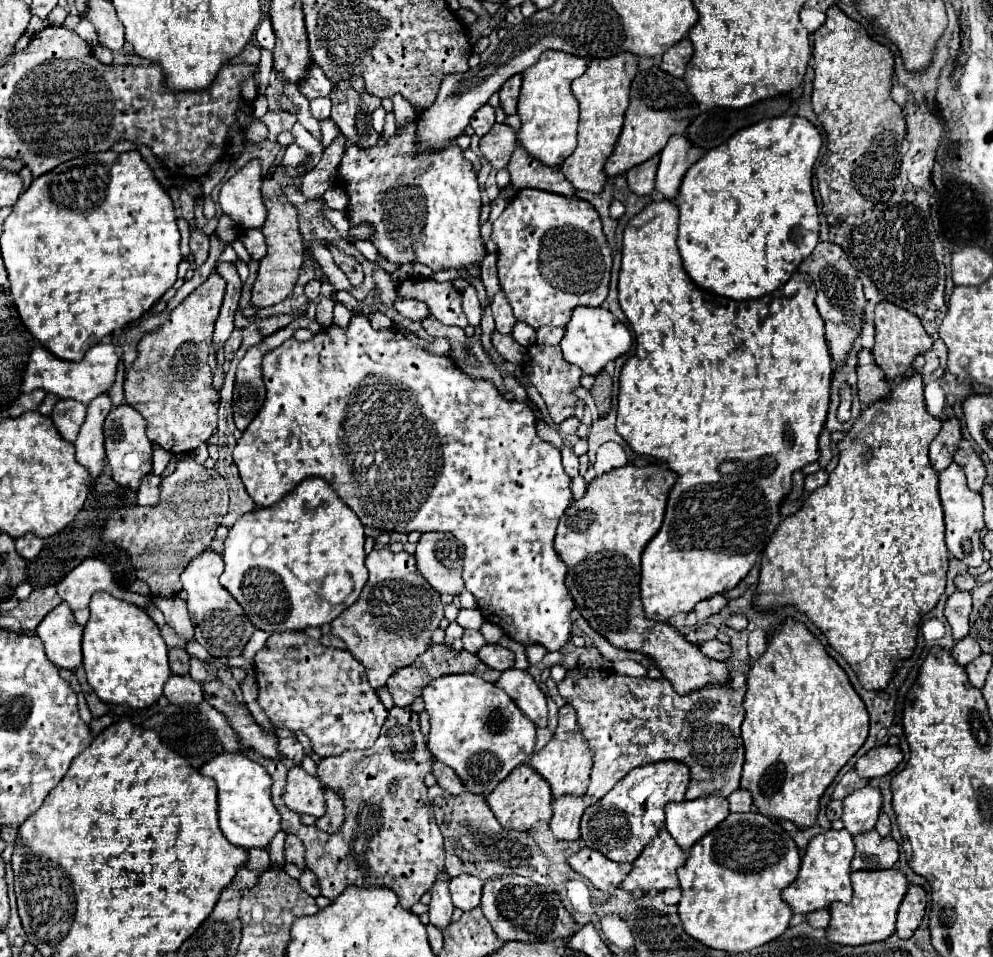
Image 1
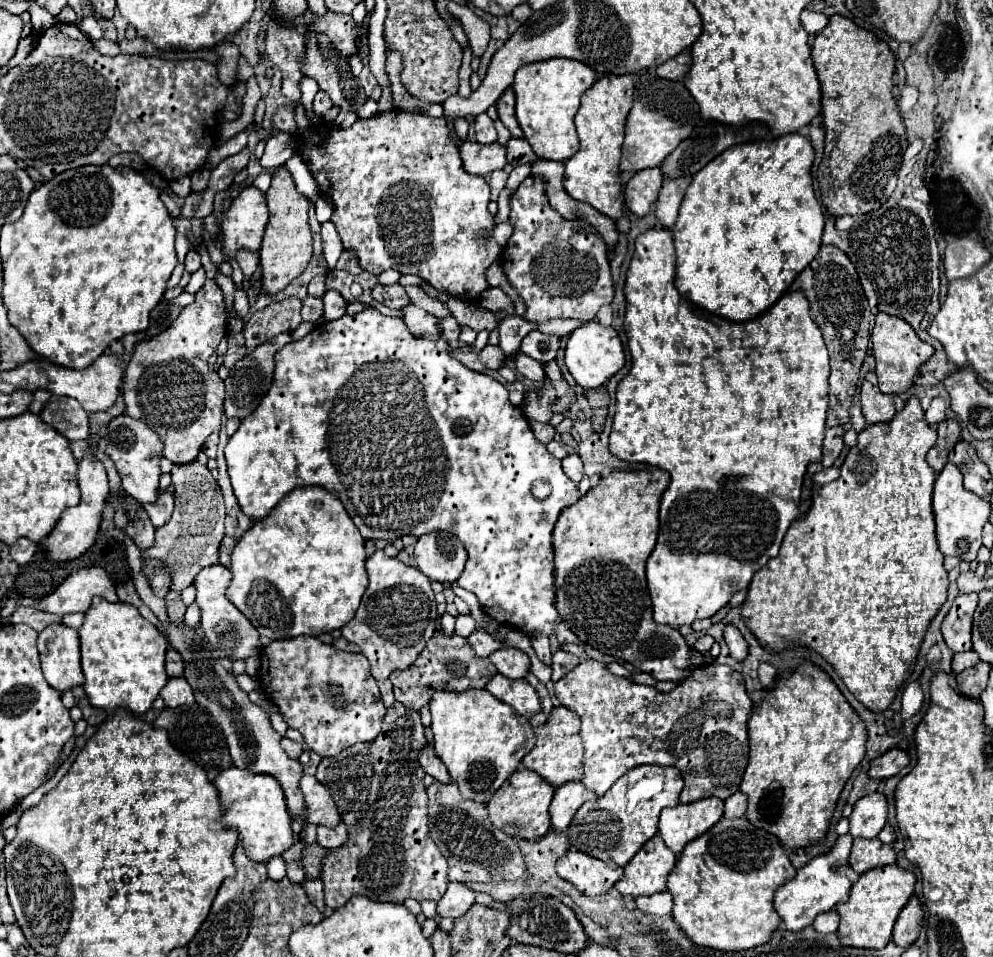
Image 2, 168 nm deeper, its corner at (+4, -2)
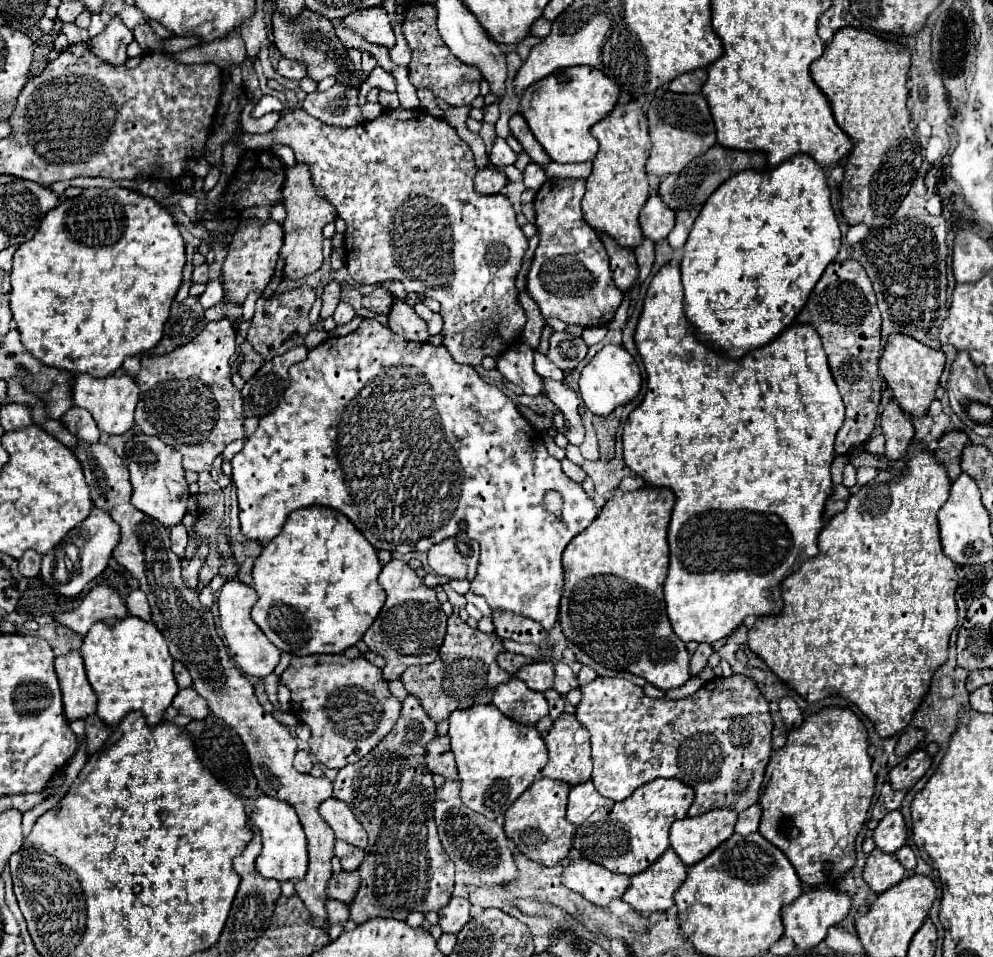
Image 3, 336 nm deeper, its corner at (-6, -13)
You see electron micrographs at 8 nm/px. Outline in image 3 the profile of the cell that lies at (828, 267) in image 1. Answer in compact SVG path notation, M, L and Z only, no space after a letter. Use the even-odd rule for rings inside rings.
M854 259L830 263L810 293L808 303L796 317L796 323L812 325L822 339L832 377L846 405L846 419L836 435L834 451L838 455L848 455L854 447L864 445L874 431L878 417L876 409L882 397L882 379L878 373L878 361L882 355L880 311L876 307L872 283L862 265Z

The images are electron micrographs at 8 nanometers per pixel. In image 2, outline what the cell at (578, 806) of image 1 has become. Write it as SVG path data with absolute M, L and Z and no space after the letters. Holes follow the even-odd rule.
M570 782L570 784L562 784L556 788L552 804L550 804L550 818L552 818L552 828L556 832L564 832L574 814L578 812L578 808L588 802L588 800L596 800L598 796L590 790L586 790L582 786L582 782Z

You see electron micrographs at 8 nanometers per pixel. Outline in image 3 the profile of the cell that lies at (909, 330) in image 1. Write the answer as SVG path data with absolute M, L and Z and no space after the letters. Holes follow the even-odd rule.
M894 333L892 337L888 337L888 343L880 357L880 375L892 389L894 399L898 401L902 411L922 417L928 413L930 403L934 401L934 393L944 371L944 363L946 363L944 351L924 347L916 339L908 339L908 337L902 337L900 333Z

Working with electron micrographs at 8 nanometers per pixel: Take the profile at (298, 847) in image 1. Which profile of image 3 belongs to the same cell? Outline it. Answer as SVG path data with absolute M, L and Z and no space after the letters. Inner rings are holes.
M334 873L330 887L328 887L328 895L330 899L338 899L342 903L350 903L356 897L356 891L360 887L360 873Z

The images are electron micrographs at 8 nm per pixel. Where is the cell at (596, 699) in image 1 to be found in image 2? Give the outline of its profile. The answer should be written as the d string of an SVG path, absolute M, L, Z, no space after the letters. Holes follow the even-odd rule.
M588 658L560 678L554 692L558 702L582 720L582 784L598 796L606 794L622 774L642 764L676 766L684 774L682 804L708 796L726 800L740 788L748 762L746 720L752 712L752 700L746 694L742 674L730 666L698 666L674 690L662 693L655 687L614 676L604 664Z

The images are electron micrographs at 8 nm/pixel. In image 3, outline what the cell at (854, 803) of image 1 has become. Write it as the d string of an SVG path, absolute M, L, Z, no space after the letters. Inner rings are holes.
M900 811L888 813L874 831L874 841L882 851L896 853L902 845L906 845L908 833L904 825L904 817Z

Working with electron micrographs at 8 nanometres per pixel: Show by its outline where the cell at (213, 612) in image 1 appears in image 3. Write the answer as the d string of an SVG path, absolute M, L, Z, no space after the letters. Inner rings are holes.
M230 579L224 583L220 595L218 595L218 605L220 605L220 627L226 635L230 653L236 661L236 665L242 669L242 673L246 675L254 675L254 677L266 677L270 673L274 673L274 667L280 661L280 649L262 633L262 629L252 621L250 611L254 607L254 603L258 601L258 593L250 587L244 585L236 579Z

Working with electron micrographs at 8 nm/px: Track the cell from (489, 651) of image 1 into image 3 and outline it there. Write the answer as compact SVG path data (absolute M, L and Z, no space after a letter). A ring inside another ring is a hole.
M544 661L524 665L524 669L516 677L520 677L532 691L544 693L554 687L554 665Z

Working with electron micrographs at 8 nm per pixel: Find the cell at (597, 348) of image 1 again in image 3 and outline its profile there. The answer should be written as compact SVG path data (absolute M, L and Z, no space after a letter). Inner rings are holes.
M606 345L594 359L580 371L580 397L588 411L600 417L608 417L616 407L630 403L642 387L640 367L634 357L618 345Z

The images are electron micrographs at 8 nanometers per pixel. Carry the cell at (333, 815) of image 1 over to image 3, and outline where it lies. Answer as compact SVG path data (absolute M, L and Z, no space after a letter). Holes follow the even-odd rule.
M336 841L334 853L340 859L344 871L356 871L360 867L360 863L364 861L364 851L346 841Z

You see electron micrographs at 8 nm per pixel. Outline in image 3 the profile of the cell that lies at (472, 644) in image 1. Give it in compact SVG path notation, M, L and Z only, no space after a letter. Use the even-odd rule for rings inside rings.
M500 653L500 655L498 655L498 665L500 665L504 671L508 671L510 675L516 675L522 665L532 663L532 661L534 661L532 657L524 657L524 655L516 655L516 653Z

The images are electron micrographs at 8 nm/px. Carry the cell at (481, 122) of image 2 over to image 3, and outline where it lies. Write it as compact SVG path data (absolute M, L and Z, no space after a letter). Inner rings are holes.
M496 139L494 147L492 147L492 153L490 153L490 161L498 167L504 167L504 165L514 165L518 159L518 155L510 149L510 145L504 141L504 139Z

